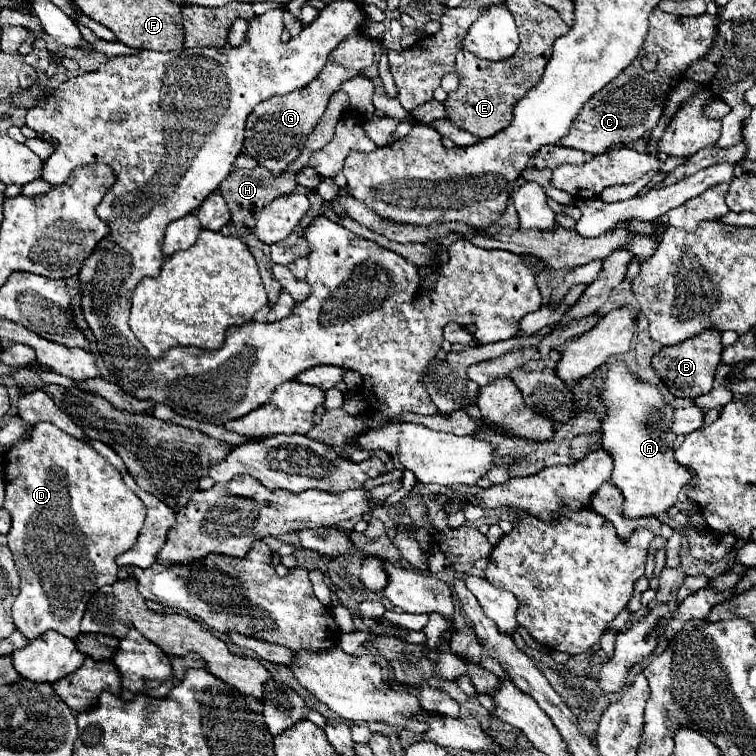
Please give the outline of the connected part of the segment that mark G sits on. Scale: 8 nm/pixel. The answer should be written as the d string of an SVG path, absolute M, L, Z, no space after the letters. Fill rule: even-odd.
M356 32L356 34L348 36L348 40L344 40L344 44L340 44L340 48L330 52L328 62L322 68L320 76L316 76L316 80L312 80L302 90L290 92L286 96L274 96L270 100L258 104L258 108L252 110L252 114L248 116L248 122L246 122L246 140L244 140L246 154L254 156L258 160L258 164L264 164L274 176L280 174L282 170L286 170L286 166L304 148L304 140L314 130L320 116L324 114L330 96L336 90L340 90L342 82L346 82L354 76L360 76L366 68L370 68L372 62L374 62L374 48L372 48L372 42L366 38L366 34Z

